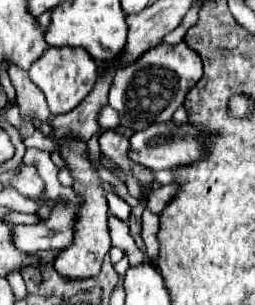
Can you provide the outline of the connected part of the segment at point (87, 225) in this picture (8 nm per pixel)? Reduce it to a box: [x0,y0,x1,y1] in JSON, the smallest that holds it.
[54,140,110,280]

